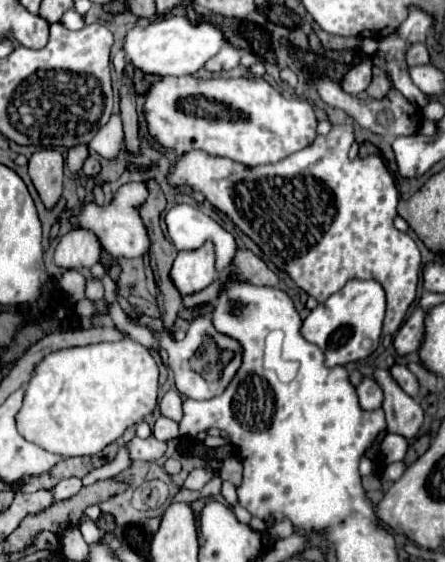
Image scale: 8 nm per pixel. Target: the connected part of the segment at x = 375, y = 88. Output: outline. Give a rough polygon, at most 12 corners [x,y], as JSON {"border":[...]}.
{"border":[[373,66],[369,98],[383,98],[391,82],[387,72]]}

